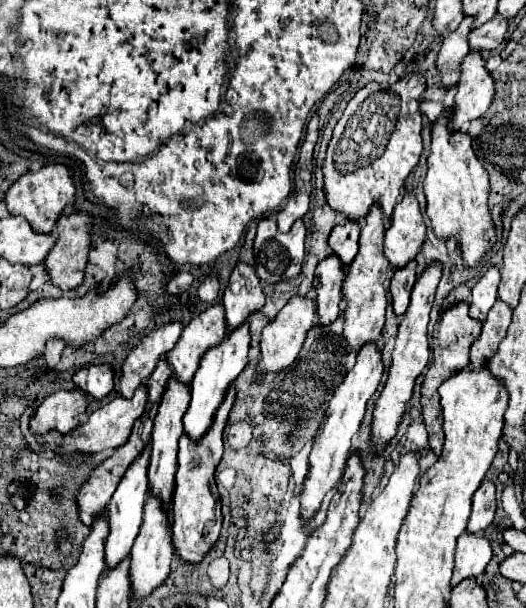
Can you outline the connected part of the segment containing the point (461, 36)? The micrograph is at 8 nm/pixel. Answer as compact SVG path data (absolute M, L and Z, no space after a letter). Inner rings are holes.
M464 17L460 27L452 35L444 37L442 49L438 53L438 69L440 69L440 75L442 75L444 87L458 83L460 63L464 61L464 55L468 55L468 51L470 51L468 33L472 29L472 23L474 23L472 17Z

